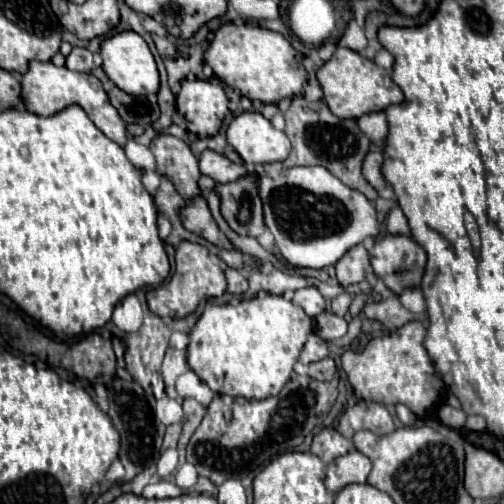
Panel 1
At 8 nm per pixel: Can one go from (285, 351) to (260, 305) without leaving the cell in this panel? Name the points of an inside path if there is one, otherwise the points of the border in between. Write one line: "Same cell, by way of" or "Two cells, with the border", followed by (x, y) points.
Same cell, by way of (280, 353), (274, 329)

